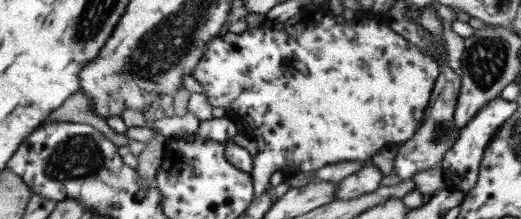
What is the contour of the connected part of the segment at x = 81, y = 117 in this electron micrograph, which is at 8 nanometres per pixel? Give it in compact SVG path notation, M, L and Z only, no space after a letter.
M77 89L69 98L65 99L63 104L60 104L53 112L50 112L49 116L42 123L51 121L89 124L103 134L103 136L107 137L115 147L126 146L129 148L129 152L137 157L145 148L146 143L131 140L122 134L113 132L105 124L104 119L98 114L95 114L91 106L91 101L88 100L89 98L86 97L86 94L81 89Z

